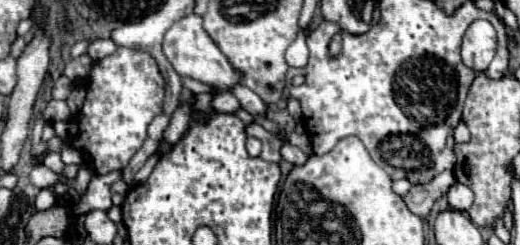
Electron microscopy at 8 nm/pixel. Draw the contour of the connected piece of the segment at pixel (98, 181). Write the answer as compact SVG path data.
M111 171L107 175L95 175L89 183L87 193L83 195L83 199L79 201L79 209L103 209L109 211L111 209L111 183L121 175L121 171Z

